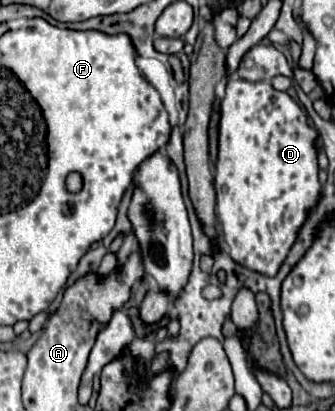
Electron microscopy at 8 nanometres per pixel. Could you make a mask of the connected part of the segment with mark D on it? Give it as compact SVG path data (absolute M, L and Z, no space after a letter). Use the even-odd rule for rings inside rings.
M229 80L227 82L227 90L225 90L225 98L221 102L221 120L219 120L219 160L216 161L214 176L216 190L216 213L219 222L221 222L221 230L223 230L223 246L229 252L229 256L233 260L237 260L237 264L251 268L255 272L267 274L267 276L275 276L279 266L283 264L289 248L293 246L293 240L297 240L297 228L301 228L301 224L305 222L305 214L307 210L319 200L319 178L317 178L317 150L315 150L315 138L317 138L317 130L311 128L307 124L307 116L301 110L301 106L287 94L287 92L279 92L275 90L269 82L249 82L249 80Z

